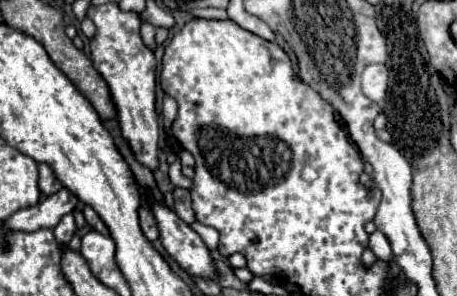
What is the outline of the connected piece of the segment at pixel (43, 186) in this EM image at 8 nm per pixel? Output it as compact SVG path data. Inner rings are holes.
M40 163L38 167L40 167L38 187L40 187L40 191L42 191L44 195L52 195L52 193L56 193L56 189L62 189L62 183L56 179L56 175L54 175L54 171L52 171L50 165Z

